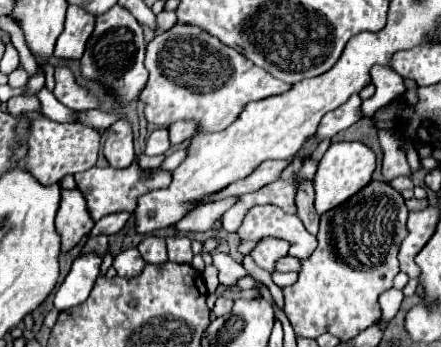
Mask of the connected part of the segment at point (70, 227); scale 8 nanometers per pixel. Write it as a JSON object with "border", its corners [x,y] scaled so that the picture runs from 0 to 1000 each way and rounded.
{"border":[[[177,545],[141,550],[136,602],[127,620],[127,666],[136,677],[136,729],[168,718],[186,683],[204,677],[213,637],[195,602],[195,573]]]}

